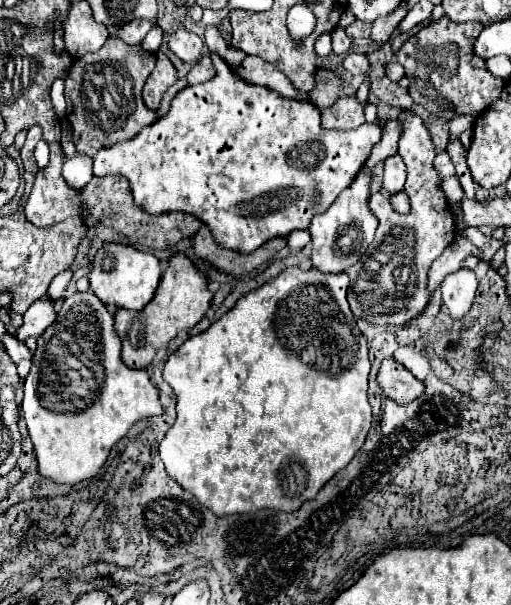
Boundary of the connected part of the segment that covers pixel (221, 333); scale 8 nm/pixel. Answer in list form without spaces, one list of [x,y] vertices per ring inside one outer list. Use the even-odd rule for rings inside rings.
[[[287,268],[287,270],[283,270],[275,280],[271,280],[271,282],[263,284],[261,288],[257,288],[257,290],[249,292],[247,296],[243,296],[243,298],[241,298],[221,320],[217,320],[209,330],[205,330],[205,332],[201,332],[201,334],[197,334],[197,336],[191,336],[189,340],[185,340],[185,344],[183,344],[179,350],[175,350],[175,352],[167,358],[167,364],[165,364],[165,368],[163,368],[163,378],[165,378],[165,382],[173,388],[175,396],[177,396],[177,420],[175,420],[175,424],[167,430],[163,442],[159,444],[159,454],[161,454],[161,460],[163,460],[165,470],[169,472],[169,476],[171,476],[181,488],[185,488],[187,492],[191,492],[191,494],[199,500],[201,506],[207,506],[209,510],[213,510],[213,514],[217,514],[217,516],[249,514],[249,512],[257,512],[257,510],[263,510],[263,508],[281,510],[281,512],[287,512],[287,514],[289,514],[289,512],[297,512],[297,510],[301,508],[301,504],[313,500],[313,498],[317,496],[317,492],[319,492],[341,468],[345,468],[345,466],[351,462],[351,458],[357,454],[357,450],[363,446],[363,442],[365,442],[365,438],[367,438],[367,434],[369,434],[369,428],[371,428],[371,406],[369,406],[369,402],[367,402],[367,376],[369,376],[371,364],[369,364],[369,356],[367,356],[367,338],[359,332],[355,318],[353,318],[353,322],[349,322],[351,310],[349,310],[349,304],[347,304],[347,298],[345,298],[347,288],[349,288],[349,276],[347,276],[345,272],[343,272],[343,274],[321,274],[319,270],[313,270],[313,268],[307,270],[307,272],[303,272],[301,268]]]

